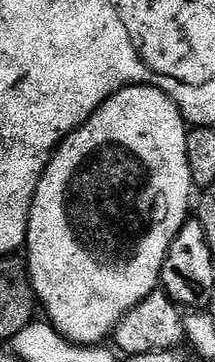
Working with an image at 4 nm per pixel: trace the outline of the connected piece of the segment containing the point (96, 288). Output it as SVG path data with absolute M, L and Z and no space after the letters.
M135 84L129 88L118 90L110 99L104 103L89 120L77 128L69 136L65 136L56 148L52 160L46 166L42 178L36 187L36 193L30 206L28 215L28 243L26 245L26 267L28 279L32 281L32 291L41 309L48 311L47 323L51 324L60 335L72 344L81 346L100 346L105 343L104 339L115 333L122 318L134 306L138 306L148 297L151 292L157 291L160 283L160 271L166 262L166 254L170 250L170 242L182 230L182 226L190 219L188 207L193 207L194 185L190 174L190 162L186 158L186 138L190 128L184 116L178 110L175 102L162 90L152 88L149 84Z

